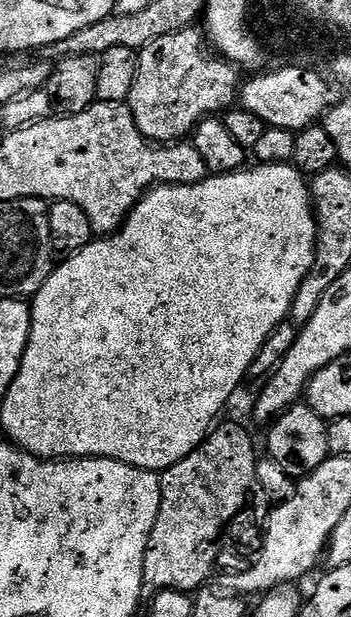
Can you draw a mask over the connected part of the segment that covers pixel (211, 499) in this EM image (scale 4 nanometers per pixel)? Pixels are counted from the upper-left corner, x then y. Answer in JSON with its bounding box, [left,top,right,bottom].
[143,424,260,598]

